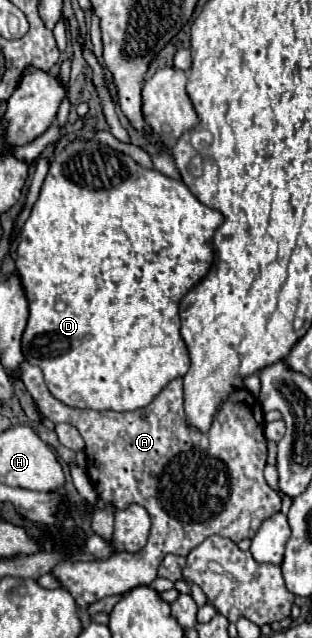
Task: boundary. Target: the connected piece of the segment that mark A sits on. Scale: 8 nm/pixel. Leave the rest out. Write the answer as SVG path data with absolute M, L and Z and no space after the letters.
M25 359L19 365L19 377L25 383L27 391L39 405L41 413L53 423L71 423L79 429L85 439L87 451L87 473L105 503L113 503L117 509L125 509L131 503L137 503L147 509L151 515L151 535L147 545L139 553L113 553L109 559L91 561L91 563L71 563L63 561L55 567L55 575L63 587L73 595L77 605L85 609L93 601L99 601L107 595L121 595L135 585L149 585L157 577L157 567L165 555L185 557L191 549L203 543L211 535L221 535L239 543L241 539L253 539L259 525L275 515L281 509L281 497L267 485L263 469L267 465L267 439L265 439L265 417L261 403L247 389L233 389L227 401L213 417L209 431L199 431L187 423L183 409L183 379L173 379L151 405L139 411L115 413L115 411L93 411L93 409L75 409L59 399L55 399L43 379L39 367L29 365Z

